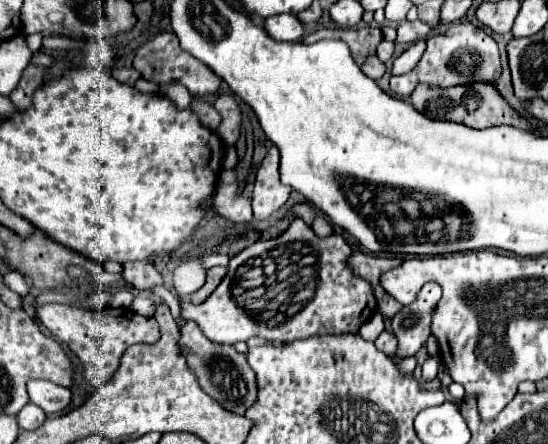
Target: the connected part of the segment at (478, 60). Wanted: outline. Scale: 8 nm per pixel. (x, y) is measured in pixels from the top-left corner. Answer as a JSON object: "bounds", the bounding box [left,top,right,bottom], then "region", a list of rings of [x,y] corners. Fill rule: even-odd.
{"bounds":[390,22,502,96],"region":[[[460,22],[454,26],[448,26],[446,30],[432,34],[428,38],[428,48],[424,56],[420,58],[418,66],[402,76],[390,78],[390,90],[400,96],[410,96],[416,84],[428,84],[438,88],[452,88],[452,86],[466,86],[474,82],[488,82],[496,84],[500,78],[502,66],[500,66],[500,52],[498,44],[492,36],[488,36],[482,28],[474,28],[470,22]]]}

